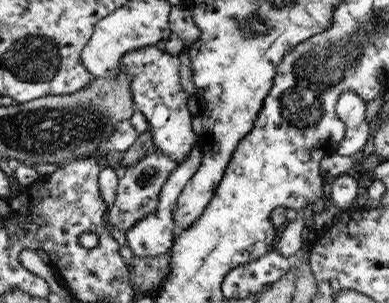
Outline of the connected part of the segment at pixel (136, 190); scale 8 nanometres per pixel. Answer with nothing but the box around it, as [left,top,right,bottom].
[105,151,179,232]

